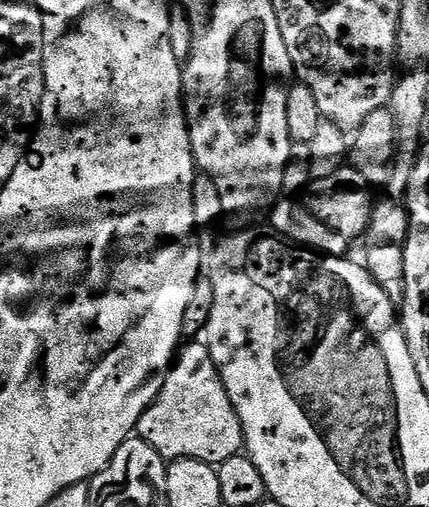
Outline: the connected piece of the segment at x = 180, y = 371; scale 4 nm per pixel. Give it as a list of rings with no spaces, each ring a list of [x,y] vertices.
[[[188,343],[177,352],[158,395],[142,419],[138,419],[135,436],[150,443],[168,463],[194,459],[218,467],[226,463],[226,459],[241,456],[244,449],[242,423],[234,403],[230,403],[218,367],[214,367],[214,359],[210,359],[207,344]]]

